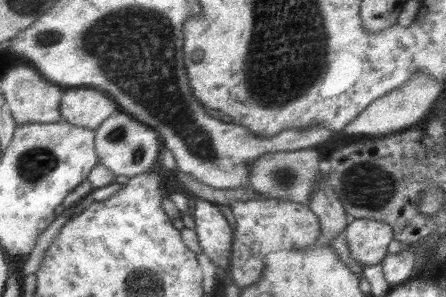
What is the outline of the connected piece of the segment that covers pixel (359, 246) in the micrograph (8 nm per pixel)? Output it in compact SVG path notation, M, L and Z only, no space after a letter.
M371 218L350 219L344 233L351 257L361 265L379 264L388 253L388 245L394 240L392 228L388 224Z

